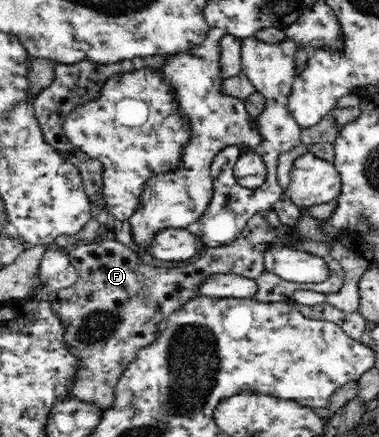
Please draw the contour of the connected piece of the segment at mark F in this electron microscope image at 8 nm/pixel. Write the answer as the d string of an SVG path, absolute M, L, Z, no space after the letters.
M273 208L262 209L249 218L249 222L231 244L204 247L203 258L181 268L153 268L148 261L116 240L102 239L96 243L73 246L67 250L69 260L77 269L79 280L70 288L57 291L53 304L61 316L69 316L69 344L77 348L81 368L73 396L102 409L113 404L116 384L123 371L135 361L137 354L152 344L161 328L185 302L197 296L211 275L239 275L257 282L254 300L259 302L292 302L297 290L311 290L333 294L343 288L344 270L330 254L333 242L303 239L293 246L310 252L326 262L329 276L321 284L295 284L282 280L276 273L264 270L264 256L275 242L285 238L291 226L285 226Z

